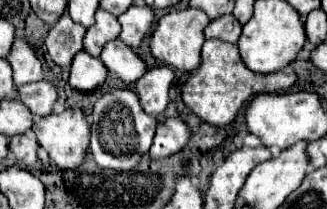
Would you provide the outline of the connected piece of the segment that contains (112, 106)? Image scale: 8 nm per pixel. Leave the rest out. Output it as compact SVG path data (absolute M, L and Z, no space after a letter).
M112 89L104 93L92 109L90 119L90 149L94 155L94 161L102 169L112 171L130 171L138 165L142 155L148 153L152 145L152 137L156 131L156 119L152 119L144 109L140 109L138 97L130 89Z

